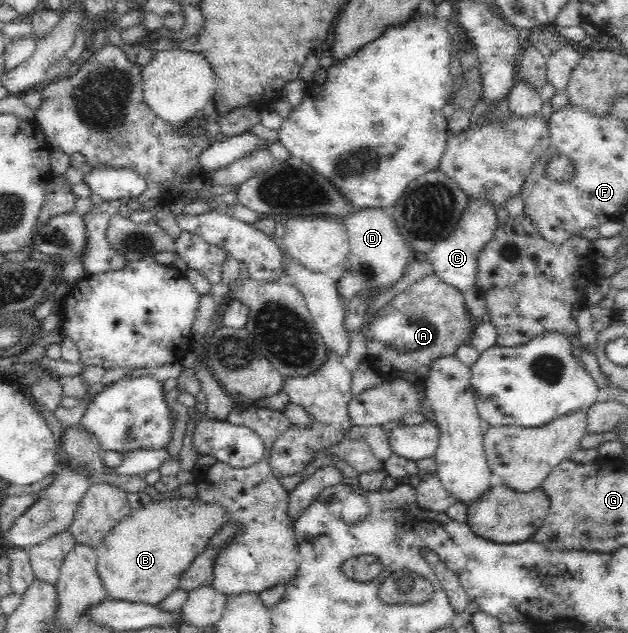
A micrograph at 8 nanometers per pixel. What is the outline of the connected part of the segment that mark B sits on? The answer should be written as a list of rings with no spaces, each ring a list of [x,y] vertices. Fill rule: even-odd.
[[[176,497],[133,509],[107,531],[97,550],[96,572],[110,599],[155,605],[178,588],[184,569],[206,547],[208,539],[228,521],[228,510],[220,504],[206,504]]]

